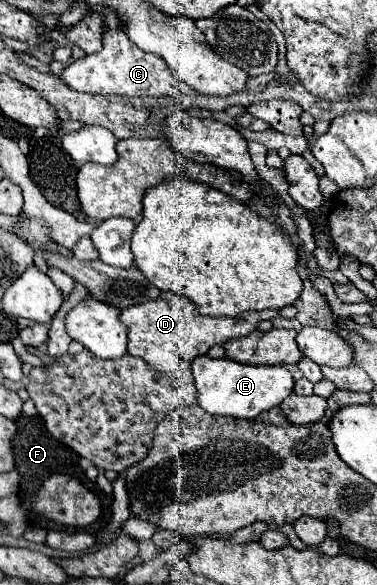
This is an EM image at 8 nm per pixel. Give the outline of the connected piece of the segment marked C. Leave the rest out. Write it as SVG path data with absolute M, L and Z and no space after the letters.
M106 31L102 39L102 49L98 53L86 55L70 63L62 79L76 91L82 93L104 93L104 95L128 95L128 97L160 97L160 95L196 95L196 91L186 89L184 83L168 69L168 63L154 53L144 53L138 49L124 31Z

